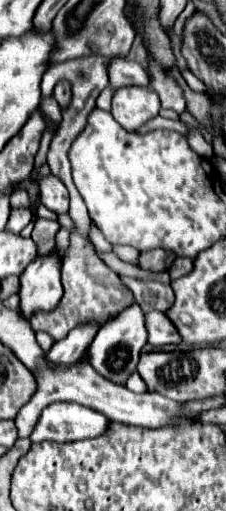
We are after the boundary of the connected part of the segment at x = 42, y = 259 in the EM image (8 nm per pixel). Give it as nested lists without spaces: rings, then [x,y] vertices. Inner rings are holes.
[[[54,248],[50,256],[38,256],[20,276],[20,310],[30,318],[28,314],[34,314],[34,310],[52,310],[60,298],[62,298],[62,284],[60,284],[60,264],[62,254]]]

